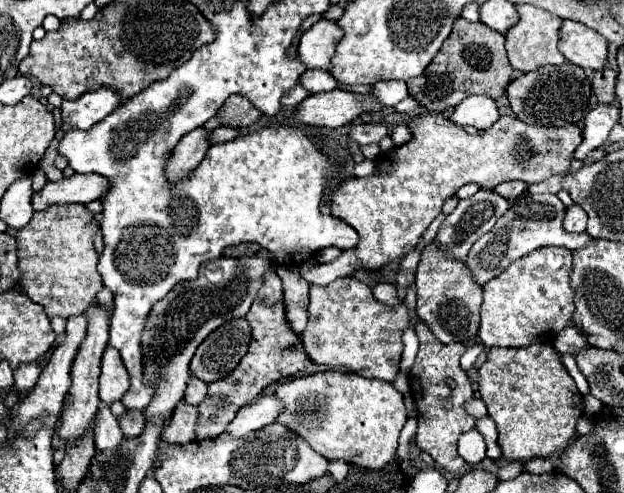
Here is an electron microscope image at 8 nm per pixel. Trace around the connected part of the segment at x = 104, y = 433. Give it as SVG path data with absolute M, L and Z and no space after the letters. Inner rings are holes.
M104 402L98 406L92 434L94 434L96 450L114 450L124 438L118 426L118 420L114 418L114 414L110 414L110 406Z

